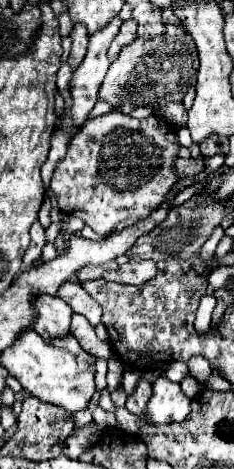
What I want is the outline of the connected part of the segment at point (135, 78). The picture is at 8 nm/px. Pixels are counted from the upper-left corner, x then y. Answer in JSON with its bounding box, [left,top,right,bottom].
[98,24,198,114]

